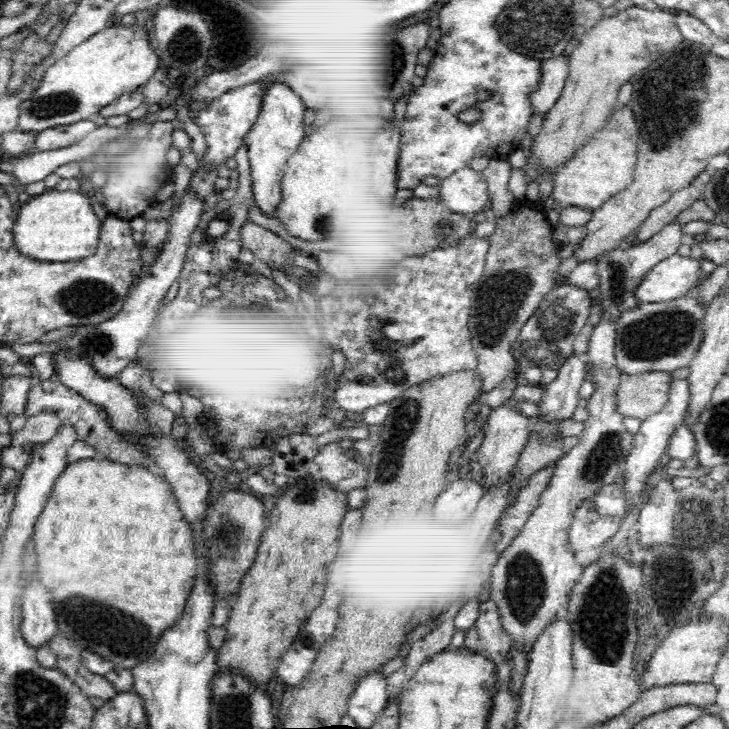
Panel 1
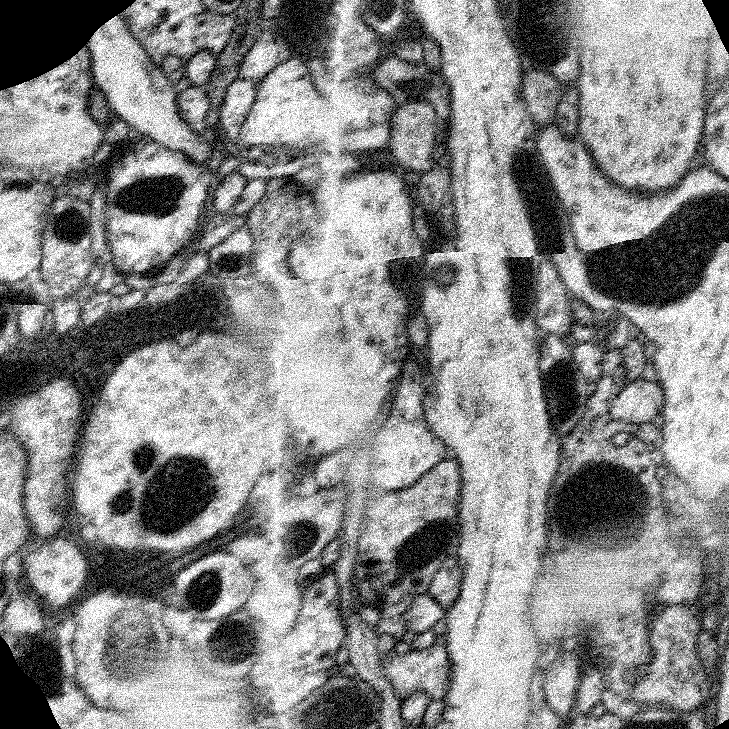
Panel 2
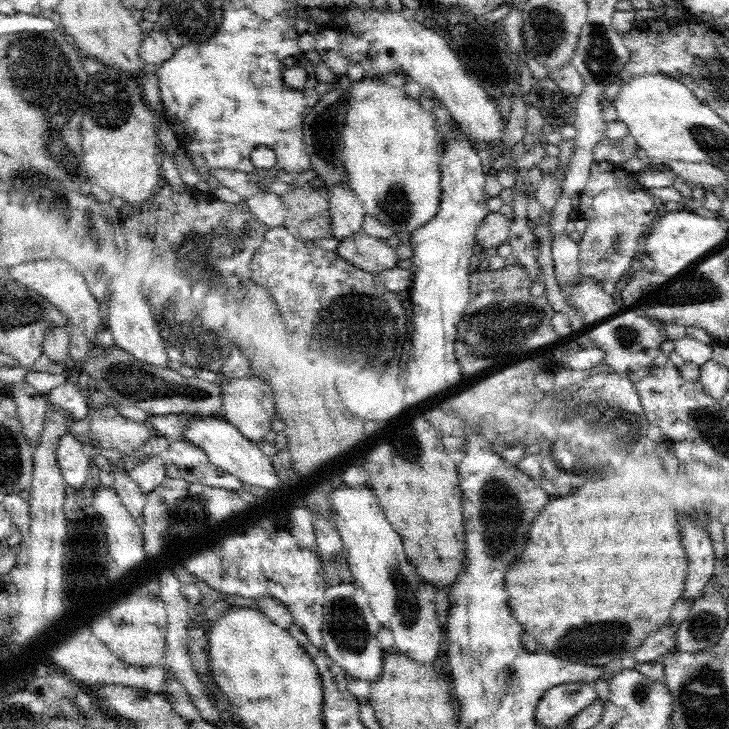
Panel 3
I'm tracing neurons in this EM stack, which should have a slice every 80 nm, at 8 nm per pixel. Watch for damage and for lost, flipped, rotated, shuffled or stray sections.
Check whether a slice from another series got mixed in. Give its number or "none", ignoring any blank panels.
2

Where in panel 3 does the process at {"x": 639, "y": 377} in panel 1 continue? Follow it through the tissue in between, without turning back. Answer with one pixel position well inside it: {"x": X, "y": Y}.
{"x": 110, "y": 429}

